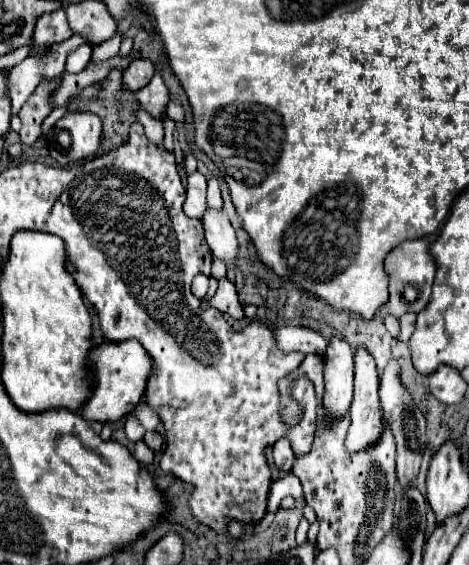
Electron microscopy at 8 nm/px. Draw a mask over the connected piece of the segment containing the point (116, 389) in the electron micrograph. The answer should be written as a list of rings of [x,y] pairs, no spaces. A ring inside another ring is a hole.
[[[137,340],[125,342],[103,342],[93,346],[87,356],[87,364],[93,376],[91,398],[79,408],[79,414],[87,422],[117,422],[119,418],[133,412],[133,408],[141,402],[147,378],[151,374],[151,358],[145,348]]]

